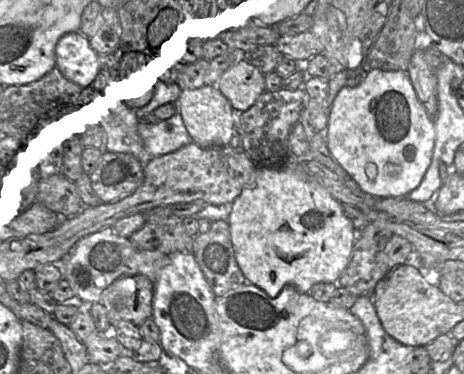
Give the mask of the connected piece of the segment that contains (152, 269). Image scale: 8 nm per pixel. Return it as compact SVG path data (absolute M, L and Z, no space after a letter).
M112 227L82 237L61 259L53 262L76 297L85 305L100 302L104 290L116 279L129 275L145 275L153 284L160 269L168 264L168 255L158 249L141 250L129 238L119 236Z

